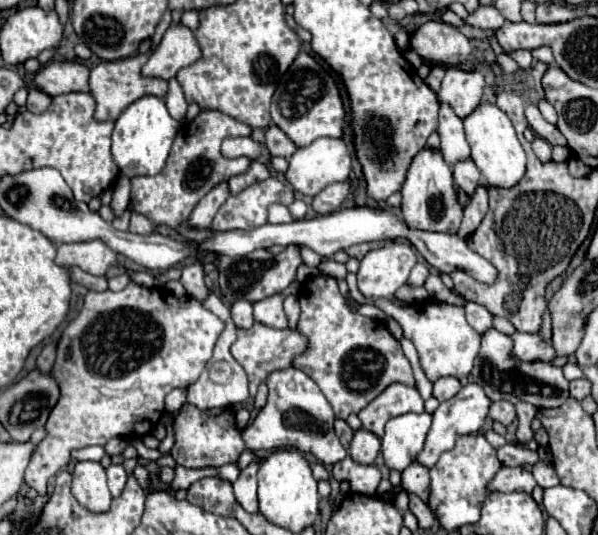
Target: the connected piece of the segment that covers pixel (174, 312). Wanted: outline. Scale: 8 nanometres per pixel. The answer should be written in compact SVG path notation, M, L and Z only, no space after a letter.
M129 282L121 292L87 292L85 306L73 322L63 330L57 342L57 356L51 370L61 396L45 424L47 436L37 446L33 460L25 470L25 482L45 496L45 486L51 476L69 464L69 454L85 446L105 446L111 438L143 438L155 430L163 416L163 400L175 388L191 386L207 360L213 346L223 332L221 322L213 312L205 310L201 302L189 296L175 296L165 288L147 288Z

